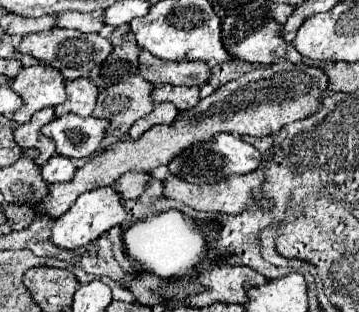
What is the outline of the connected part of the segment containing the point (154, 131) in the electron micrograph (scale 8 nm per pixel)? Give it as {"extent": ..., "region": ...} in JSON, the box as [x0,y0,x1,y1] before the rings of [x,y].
{"extent":[42,61,328,217],"region":[[[290,61],[266,65],[244,73],[242,77],[218,87],[212,95],[200,99],[194,109],[180,111],[170,125],[150,127],[138,141],[118,141],[94,157],[90,157],[76,173],[70,183],[50,185],[50,197],[42,203],[46,213],[60,217],[74,205],[74,201],[84,193],[104,185],[114,185],[118,177],[130,171],[152,171],[160,165],[168,165],[186,147],[212,139],[218,133],[232,135],[270,135],[278,133],[282,127],[294,121],[302,121],[314,115],[322,107],[322,99],[328,91],[326,73],[312,65],[294,65]]]}

